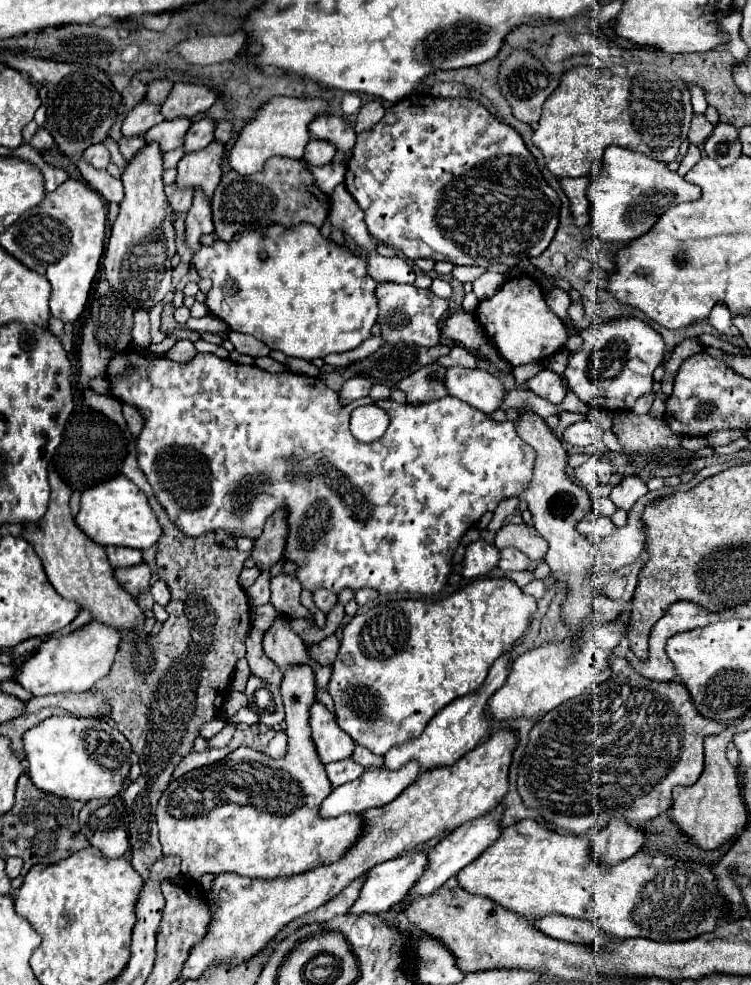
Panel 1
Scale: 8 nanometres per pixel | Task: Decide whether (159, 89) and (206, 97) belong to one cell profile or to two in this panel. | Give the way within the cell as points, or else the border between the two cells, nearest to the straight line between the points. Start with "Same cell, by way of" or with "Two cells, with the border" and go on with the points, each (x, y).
Two cells, with the border (161, 105), (168, 99), (168, 96), (172, 91), (173, 85), (175, 84), (175, 80)

